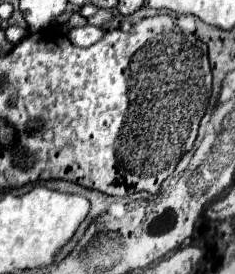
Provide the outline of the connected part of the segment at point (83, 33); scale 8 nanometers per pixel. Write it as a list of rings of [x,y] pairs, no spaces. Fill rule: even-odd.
[[[85,25],[85,27],[77,27],[77,47],[89,47],[93,43],[97,43],[103,37],[103,29],[95,27],[95,25]]]

